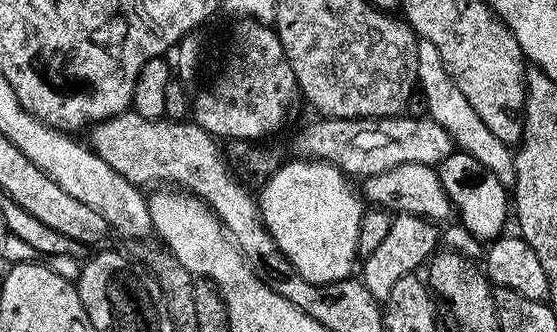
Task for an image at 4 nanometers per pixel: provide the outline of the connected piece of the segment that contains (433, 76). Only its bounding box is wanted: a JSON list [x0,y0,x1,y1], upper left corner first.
[416,41,516,187]

